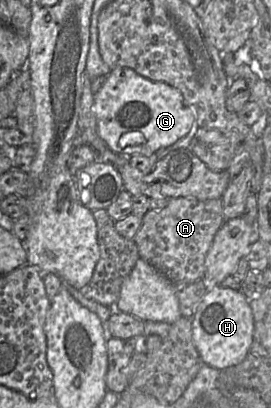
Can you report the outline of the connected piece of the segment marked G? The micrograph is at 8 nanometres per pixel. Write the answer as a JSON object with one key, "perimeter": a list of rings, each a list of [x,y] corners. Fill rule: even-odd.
{"perimeter":[[[129,67],[112,69],[93,99],[93,112],[100,138],[113,152],[127,157],[132,154],[152,155],[187,135],[195,124],[195,113],[185,103],[178,89],[164,82],[147,79]],[[131,131],[141,132],[144,142],[122,148],[119,145],[120,136]]]}

